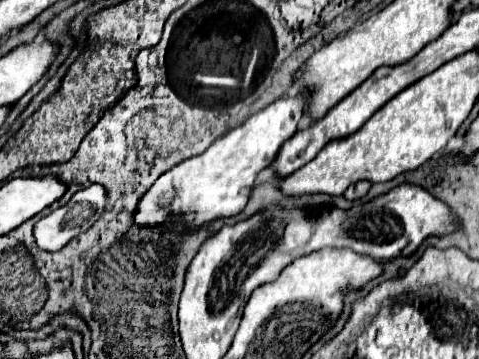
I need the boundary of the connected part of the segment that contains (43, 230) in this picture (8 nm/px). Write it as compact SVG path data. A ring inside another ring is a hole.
M89 185L89 187L81 189L77 195L73 195L69 199L67 205L59 207L57 211L53 211L47 217L43 217L41 221L37 221L37 225L33 229L33 235L35 235L35 241L37 241L39 249L59 251L73 237L85 233L85 229L89 229L101 217L105 205L107 205L107 193L105 193L105 187L103 185Z

